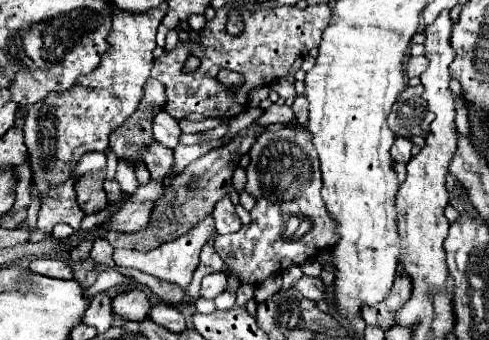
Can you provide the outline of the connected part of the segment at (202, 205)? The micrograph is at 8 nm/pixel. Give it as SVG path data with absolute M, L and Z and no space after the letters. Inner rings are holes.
M251 124L249 128L243 128L235 138L231 138L231 142L225 144L223 148L215 148L215 150L207 152L205 156L201 156L199 160L195 160L191 166L187 166L185 172L181 172L179 176L175 176L171 180L171 186L167 186L163 190L163 196L161 196L161 200L157 200L151 222L149 222L149 226L145 230L133 232L133 234L107 234L107 240L117 248L131 248L131 250L139 250L139 252L149 252L149 250L153 250L153 248L169 242L169 240L179 238L181 234L187 234L191 230L191 226L195 226L195 222L199 222L201 218L205 218L207 214L213 212L213 206L217 204L217 200L221 200L221 198L225 198L229 194L235 164L239 162L239 158L243 154L249 152L255 138L263 130L265 130L265 126ZM195 178L197 178L197 182L201 182L197 194L193 194L193 196L183 194L187 182L195 180Z

